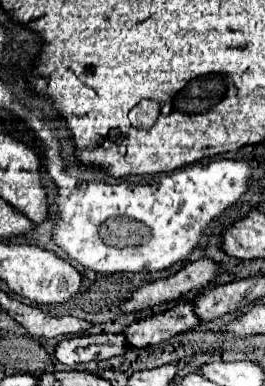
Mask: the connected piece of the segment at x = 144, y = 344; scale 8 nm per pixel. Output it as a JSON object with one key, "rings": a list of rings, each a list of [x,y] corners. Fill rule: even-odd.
{"rings":[[[178,302],[174,308],[162,314],[148,316],[144,320],[126,326],[122,334],[130,348],[148,348],[148,346],[156,346],[166,338],[192,330],[196,324],[200,324],[200,318],[194,314],[192,304]]]}

